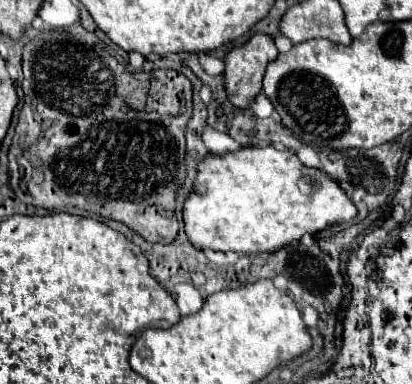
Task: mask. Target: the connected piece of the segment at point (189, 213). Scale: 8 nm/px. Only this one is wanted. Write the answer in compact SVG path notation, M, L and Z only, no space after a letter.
M245 146L227 154L209 154L197 164L197 176L191 196L183 202L185 234L195 248L233 250L239 254L275 252L287 242L301 240L303 234L317 234L325 226L351 222L357 216L355 204L325 172L303 166L295 152L277 150L273 146Z

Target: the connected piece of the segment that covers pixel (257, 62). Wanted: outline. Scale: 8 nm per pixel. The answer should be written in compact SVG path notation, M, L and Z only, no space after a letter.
M253 34L241 48L233 48L225 56L225 92L233 106L247 108L251 98L261 92L265 68L277 58L277 48L271 36Z

